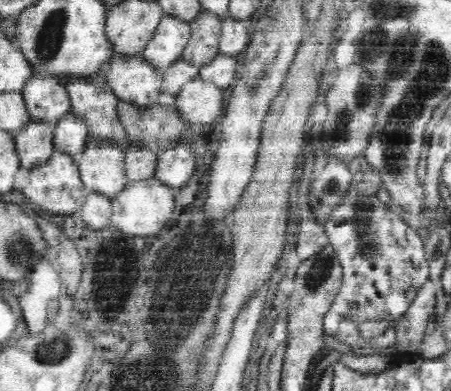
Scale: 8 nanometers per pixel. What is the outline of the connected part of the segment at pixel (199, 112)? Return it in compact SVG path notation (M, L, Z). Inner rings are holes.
M200 77L186 83L175 99L176 110L188 123L201 125L222 117L224 90Z

